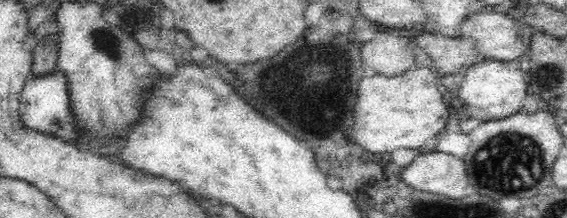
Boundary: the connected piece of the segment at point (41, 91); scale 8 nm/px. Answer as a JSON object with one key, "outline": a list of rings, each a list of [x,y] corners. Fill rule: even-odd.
{"outline":[[[60,69],[47,75],[39,75],[27,80],[19,96],[18,112],[25,126],[75,143],[78,138],[78,127],[75,125],[72,109],[70,109],[68,81]]]}

